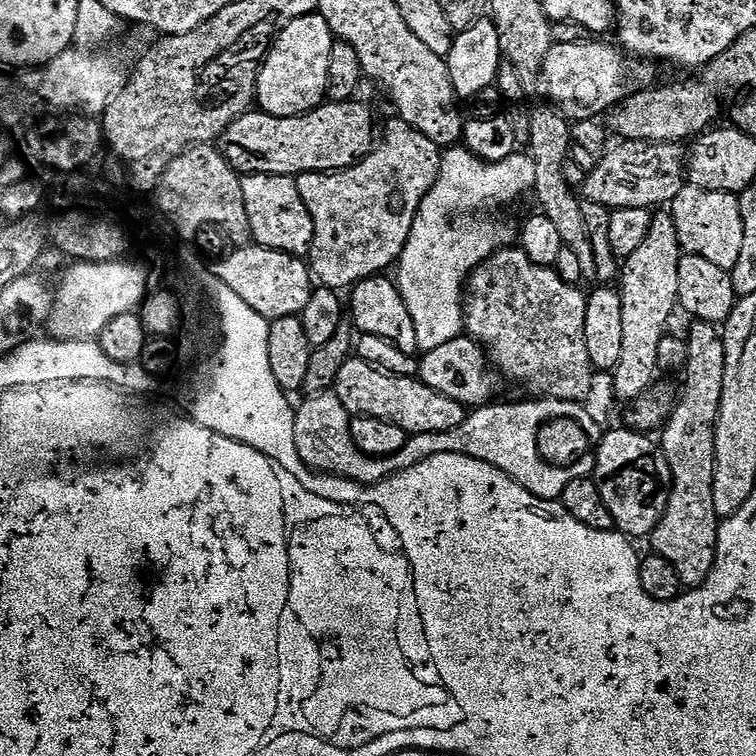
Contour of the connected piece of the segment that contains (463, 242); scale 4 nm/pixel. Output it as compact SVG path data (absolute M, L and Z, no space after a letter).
M467 146L449 147L441 155L438 178L430 194L422 198L422 206L418 206L410 238L400 255L395 269L397 272L394 272L396 285L410 310L410 318L414 318L414 334L418 334L421 353L434 350L461 336L466 328L466 285L472 271L505 247L511 241L508 240L511 236L513 239L514 232L502 221L487 216L487 212L496 212L514 203L523 192L531 193L535 187L536 167L531 155L517 154L505 160L484 160L481 156L475 156Z

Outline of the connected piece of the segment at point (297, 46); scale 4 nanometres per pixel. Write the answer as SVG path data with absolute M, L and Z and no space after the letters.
M319 14L290 20L280 29L256 83L259 107L275 116L298 116L325 103L330 78L330 56L334 37L332 27Z

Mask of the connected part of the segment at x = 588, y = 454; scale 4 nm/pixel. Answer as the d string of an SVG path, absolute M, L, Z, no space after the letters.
M329 390L319 392L317 396L308 396L304 405L296 408L296 445L304 458L310 464L320 464L320 468L332 468L332 472L348 472L349 478L357 480L360 484L376 484L379 480L385 480L387 476L394 476L401 472L405 472L410 466L414 466L418 462L422 462L426 458L430 458L434 454L462 454L463 456L473 456L482 462L490 462L490 466L498 466L498 470L502 470L506 474L510 474L510 478L514 478L523 488L530 490L530 494L534 494L543 500L559 501L560 495L566 490L566 486L570 486L570 482L574 482L574 478L582 478L583 476L592 476L596 471L596 447L600 445L602 435L602 427L584 409L583 403L575 400L553 400L551 398L532 398L536 400L520 400L517 404L500 404L501 402L493 402L484 408L477 408L467 413L466 419L462 422L462 426L458 426L454 430L446 430L445 432L431 432L430 434L418 434L417 436L409 435L406 446L402 446L402 450L398 450L398 454L393 456L368 456L365 452L360 451L360 447L354 442L352 437L352 421L353 417L346 410L346 406L342 404L335 391Z

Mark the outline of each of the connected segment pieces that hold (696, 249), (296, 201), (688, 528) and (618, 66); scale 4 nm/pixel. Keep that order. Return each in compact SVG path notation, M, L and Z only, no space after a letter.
M686 186L673 198L670 211L678 230L680 247L687 255L707 258L709 262L714 262L714 266L732 271L732 267L738 263L738 254L742 254L744 237L744 219L737 193Z
M254 172L243 177L243 190L245 215L250 220L251 239L255 243L301 258L311 253L316 226L293 177L278 176L274 172Z
M703 322L693 323L693 328L688 332L688 373L684 376L684 392L679 393L676 406L672 410L672 416L662 429L662 435L659 437L658 443L664 449L666 454L666 462L670 462L672 467L672 493L670 494L670 502L666 506L666 510L662 514L662 518L658 522L658 526L652 531L650 543L652 543L651 551L655 555L666 558L674 570L678 570L678 578L681 585L685 589L691 590L700 588L706 582L706 578L712 572L712 567L716 561L716 543L718 542L718 530L720 529L720 520L714 510L714 466L716 465L716 423L718 422L718 414L720 413L720 403L722 402L722 382L724 381L724 371L726 370L726 346L724 345L723 331L717 325L705 324Z
M589 38L573 44L553 43L550 54L544 59L542 77L544 88L553 105L569 121L594 120L612 111L620 101L645 87L647 63L633 62L629 53L615 43L603 44L603 39Z

